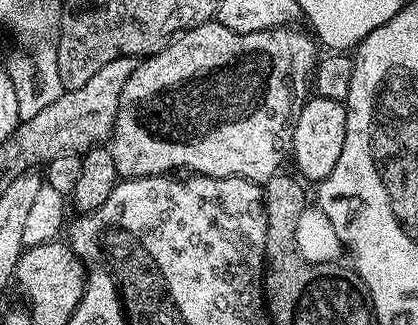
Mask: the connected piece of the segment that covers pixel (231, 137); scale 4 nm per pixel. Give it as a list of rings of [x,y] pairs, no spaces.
[[[217,21],[200,22],[191,27],[189,30],[184,30],[182,34],[176,34],[174,38],[168,42],[165,48],[161,48],[156,54],[149,54],[146,58],[142,59],[136,65],[134,72],[129,76],[129,80],[125,80],[125,84],[121,88],[121,96],[119,97],[119,103],[117,104],[117,112],[115,113],[115,123],[111,125],[111,132],[109,135],[109,149],[113,156],[113,164],[115,165],[115,173],[120,179],[126,180],[129,178],[154,178],[156,176],[166,175],[168,172],[194,172],[196,175],[204,174],[210,178],[244,178],[250,182],[258,182],[260,184],[268,182],[277,173],[280,173],[281,167],[279,166],[283,162],[283,154],[285,158],[285,151],[288,149],[291,141],[291,127],[293,125],[293,106],[291,110],[291,73],[295,70],[295,94],[299,97],[299,100],[306,99],[309,94],[309,83],[312,81],[315,73],[315,64],[317,61],[317,42],[310,33],[295,30],[291,26],[278,26],[272,30],[262,30],[261,32],[245,32],[244,34],[238,34],[233,32],[229,28],[225,28]]]

